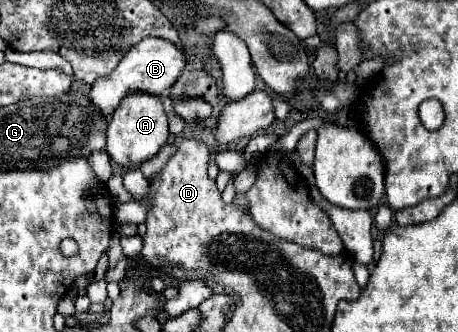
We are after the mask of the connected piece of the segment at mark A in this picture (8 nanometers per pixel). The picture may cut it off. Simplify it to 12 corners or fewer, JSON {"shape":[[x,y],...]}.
{"shape":[[126,97],[106,151],[134,169],[168,143],[160,97]]}

